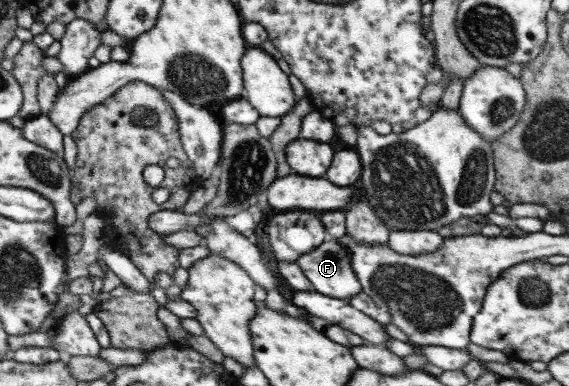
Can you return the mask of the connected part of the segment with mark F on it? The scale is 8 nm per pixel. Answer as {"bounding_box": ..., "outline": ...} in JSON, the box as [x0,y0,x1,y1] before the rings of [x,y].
{"bounding_box":[294,238,361,299],"outline":[[[326,238],[317,249],[300,255],[294,262],[310,281],[313,291],[321,295],[345,299],[361,292],[347,249],[335,239]]]}

